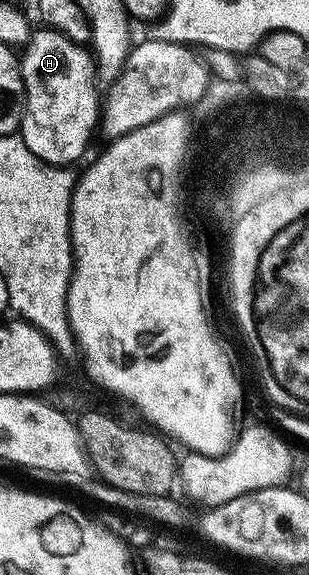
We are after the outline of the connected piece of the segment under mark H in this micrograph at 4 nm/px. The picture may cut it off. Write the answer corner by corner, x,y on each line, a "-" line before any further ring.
43,29
31,31
19,55
20,71
24,81
24,119
20,122
18,137
24,141
26,148
30,148
30,152
34,152
34,156
51,166
72,166
87,152
92,130
94,134
98,126
102,109
101,95
96,95
98,67
95,57
87,49
84,51
83,45
73,42
55,29

